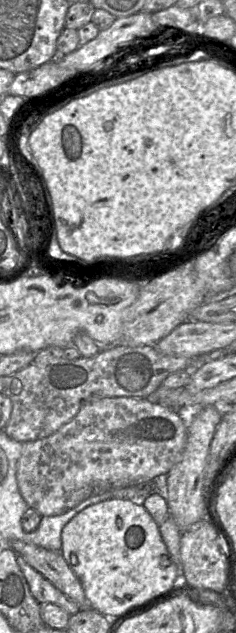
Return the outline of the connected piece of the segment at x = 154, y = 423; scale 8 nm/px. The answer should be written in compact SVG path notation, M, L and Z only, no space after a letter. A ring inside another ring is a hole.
M90 398L80 407L78 413L54 434L43 439L23 443L22 453L17 465L17 482L19 491L28 506L36 510L42 517L61 515L75 508L84 500L94 496L94 492L99 488L108 487L111 489L118 489L133 483L143 485L161 479L177 462L180 461L181 454L183 453L186 445L186 440L187 426L175 410L158 404L152 404L146 398Z

